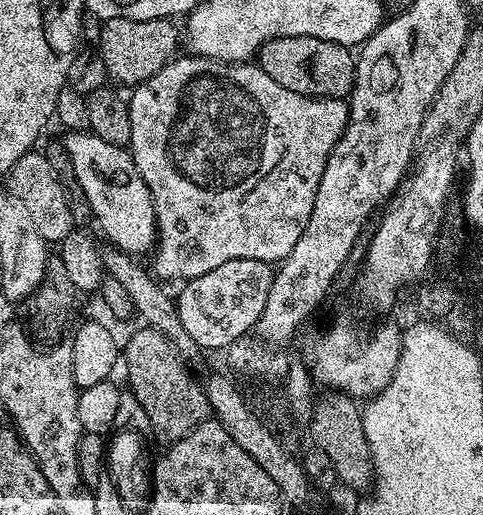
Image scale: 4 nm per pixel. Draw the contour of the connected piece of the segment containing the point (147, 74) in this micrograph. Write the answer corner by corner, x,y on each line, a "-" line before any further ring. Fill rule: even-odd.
126,17
103,20
100,29
98,50
106,65
106,73
113,84
144,83
166,64
171,63
177,54
176,46
181,46
182,31
175,27
172,19
154,21
130,21
-
116,82
116,83
115,83

